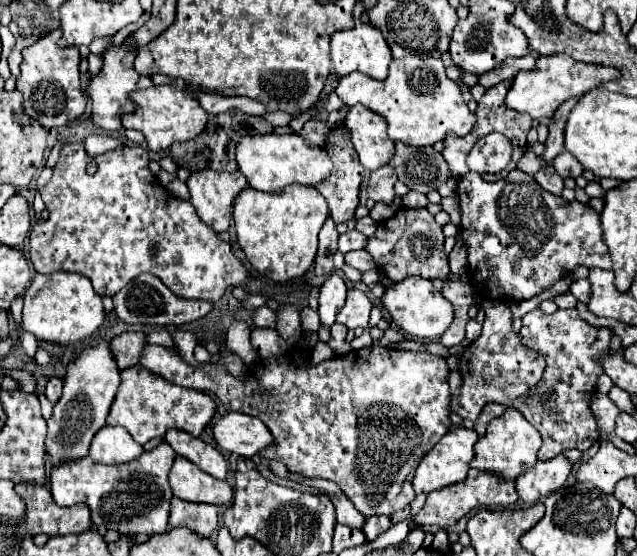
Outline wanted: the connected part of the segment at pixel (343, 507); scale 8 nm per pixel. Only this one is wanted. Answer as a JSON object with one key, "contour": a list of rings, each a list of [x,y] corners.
{"contour":[[[289,474],[289,480],[295,484],[303,484],[309,488],[317,488],[317,490],[325,490],[325,494],[331,498],[331,502],[337,508],[337,522],[353,526],[353,528],[361,528],[365,516],[361,512],[355,510],[355,506],[349,502],[349,498],[345,498],[345,494],[339,490],[339,486],[335,482],[329,480],[315,480],[315,478],[303,478],[301,474]]]}

